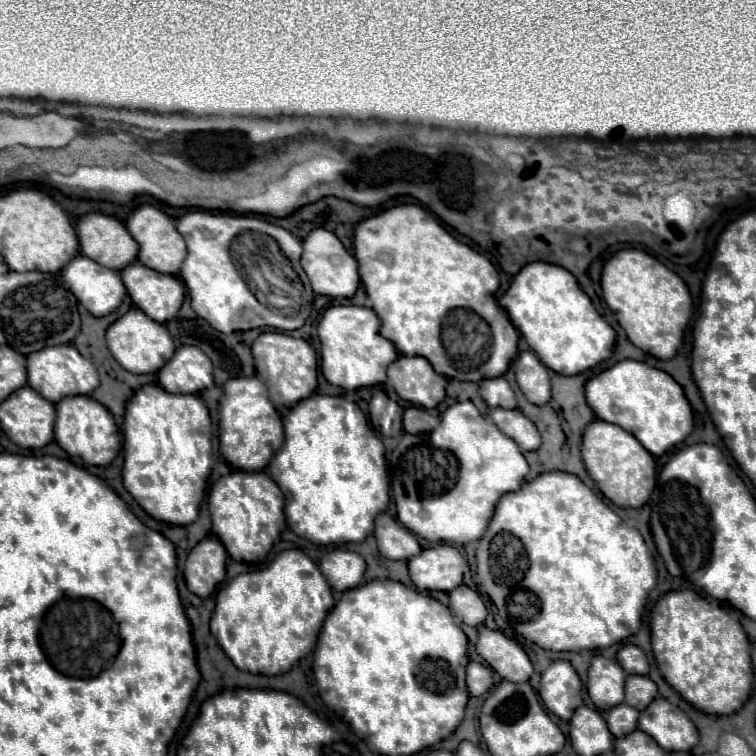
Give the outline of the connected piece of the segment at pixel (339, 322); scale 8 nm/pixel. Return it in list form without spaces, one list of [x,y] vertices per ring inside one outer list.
[[[332,305],[327,307],[318,323],[320,337],[320,369],[328,383],[342,389],[374,387],[386,381],[388,365],[398,359],[394,343],[380,335],[380,319],[374,309],[358,305]]]

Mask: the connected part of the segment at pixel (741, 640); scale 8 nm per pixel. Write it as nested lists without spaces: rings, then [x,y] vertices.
[[[692,589],[668,591],[658,599],[658,603],[652,609],[650,633],[652,633],[652,651],[662,677],[688,703],[710,715],[730,715],[744,705],[744,701],[750,695],[752,679],[754,679],[752,661],[750,661],[750,641],[742,625],[734,621],[722,607],[712,607],[706,599],[702,599]]]

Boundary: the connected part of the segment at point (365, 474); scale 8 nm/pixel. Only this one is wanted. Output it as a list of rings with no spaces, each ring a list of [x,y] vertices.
[[[312,395],[308,399],[302,399],[300,403],[296,403],[289,413],[283,418],[284,445],[282,449],[272,457],[270,465],[268,465],[268,474],[280,487],[280,491],[284,493],[284,499],[286,499],[286,507],[284,507],[284,513],[286,513],[286,521],[288,528],[298,537],[304,537],[316,545],[330,545],[330,543],[348,543],[348,541],[362,541],[366,539],[370,533],[372,533],[372,527],[374,527],[374,519],[376,515],[380,515],[386,507],[388,507],[390,501],[390,476],[388,475],[388,468],[386,465],[386,459],[384,456],[384,445],[376,435],[374,431],[368,427],[368,421],[362,413],[362,409],[356,405],[356,403],[350,403],[346,401],[344,397],[336,397],[336,395]]]

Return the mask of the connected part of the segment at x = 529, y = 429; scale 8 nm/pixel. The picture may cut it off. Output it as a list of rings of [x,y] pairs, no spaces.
[[[496,407],[490,411],[490,419],[504,435],[514,439],[522,451],[536,451],[540,447],[540,433],[536,425],[518,409]]]

